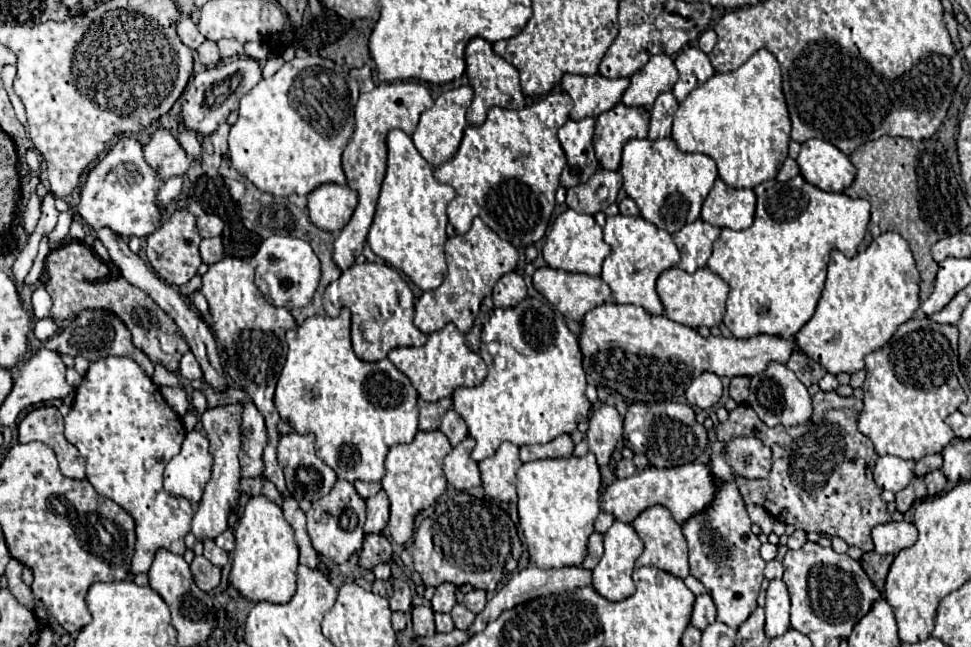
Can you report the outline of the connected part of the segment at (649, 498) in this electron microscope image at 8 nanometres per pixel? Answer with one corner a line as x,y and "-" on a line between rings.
649,465
647,469
625,477
625,479
615,479
605,493
601,495
601,511
611,513
615,519
621,519
623,523
633,523
633,519
645,511
647,507
653,505
663,505
671,511
673,519
677,523
683,523
697,511
705,509
715,493
715,483
705,465
679,465
679,467
669,467
669,469
659,469

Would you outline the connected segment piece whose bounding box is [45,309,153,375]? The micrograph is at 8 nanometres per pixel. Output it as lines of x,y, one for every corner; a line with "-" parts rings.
107,309
81,311
81,315
77,315
73,321
69,321
63,331
59,331
51,339
47,339
45,347
53,349
57,353
67,353
71,357
81,355
87,361
95,361
101,355
125,355
125,357
131,357
133,361
137,361
145,369
147,375
153,375
153,363
141,349
137,349
133,345
133,337
131,337
131,331
127,329
127,325
123,325
123,321
119,321
119,317
115,317
115,313
111,313

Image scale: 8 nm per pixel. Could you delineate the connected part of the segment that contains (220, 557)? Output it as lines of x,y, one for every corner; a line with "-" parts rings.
205,541
205,551
203,551
203,555
205,555
215,567
225,567
225,565
229,563
227,551
219,549
219,547
215,545
215,541

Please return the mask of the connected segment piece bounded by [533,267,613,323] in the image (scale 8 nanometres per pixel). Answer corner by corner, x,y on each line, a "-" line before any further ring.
543,267
543,269
537,269
535,275
533,275
533,285
535,289
549,301
553,303
567,319
573,319
573,321
583,321
585,313
589,309
595,309
599,305
605,305
605,303
611,303
611,289
609,285
601,279
601,277
591,277
591,275
571,275
571,273
565,273
565,271
555,271
555,269
549,269
549,267

